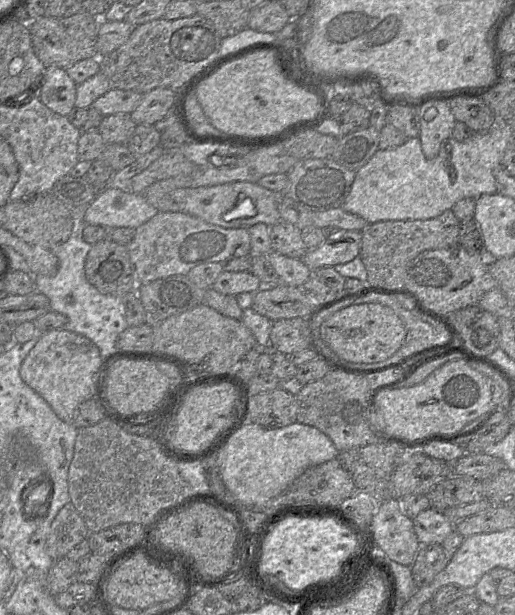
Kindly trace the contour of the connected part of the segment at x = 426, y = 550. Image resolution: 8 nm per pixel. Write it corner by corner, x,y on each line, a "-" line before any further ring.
441,544
422,545
411,565
416,588
430,584
447,566
450,558

